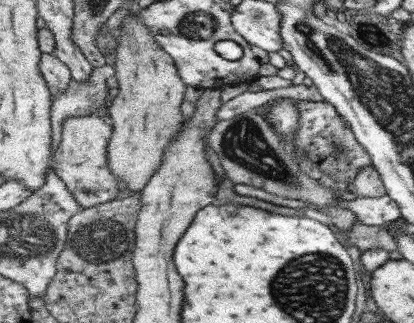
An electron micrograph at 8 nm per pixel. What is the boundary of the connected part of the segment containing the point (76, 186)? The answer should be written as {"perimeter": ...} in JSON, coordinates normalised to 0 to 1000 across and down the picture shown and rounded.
{"perimeter":[[[234,353],[167,359],[152,378],[152,433],[138,471],[130,471],[130,523],[188,619],[198,650],[273,622],[292,601],[295,554],[285,551],[263,517],[258,458],[273,427],[273,409],[273,387],[251,378]]]}

